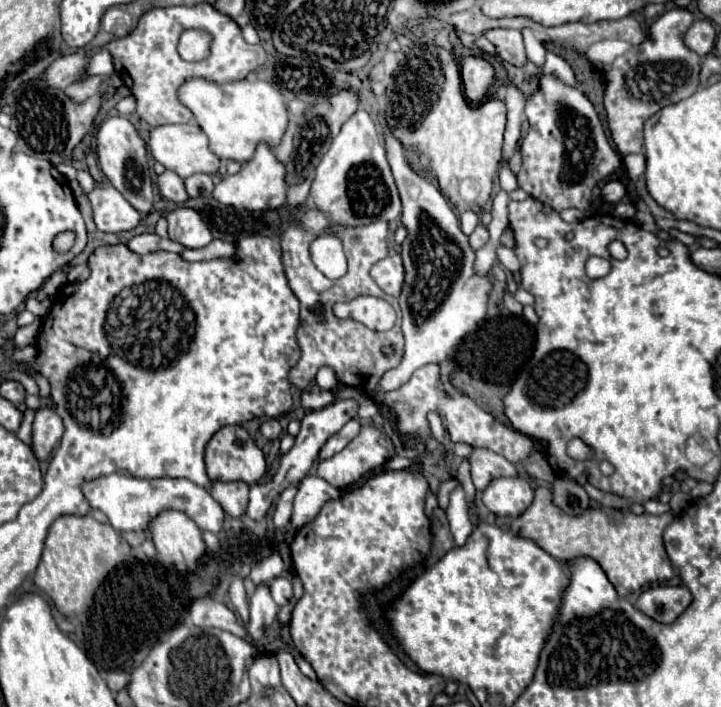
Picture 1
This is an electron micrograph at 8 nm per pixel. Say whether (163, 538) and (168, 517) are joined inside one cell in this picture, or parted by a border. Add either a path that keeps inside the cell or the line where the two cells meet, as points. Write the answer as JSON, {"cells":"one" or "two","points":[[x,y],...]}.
{"cells":"one","points":[[169,527]]}

